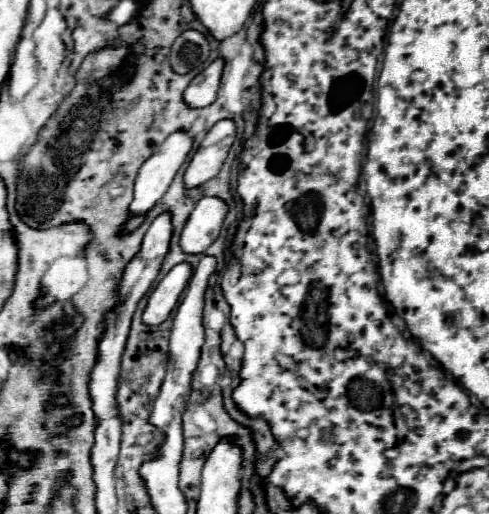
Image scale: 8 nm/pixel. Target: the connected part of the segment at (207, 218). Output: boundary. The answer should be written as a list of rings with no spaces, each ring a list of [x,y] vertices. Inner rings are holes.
[[[201,198],[183,226],[179,246],[185,254],[203,254],[219,236],[227,204],[219,198]]]

